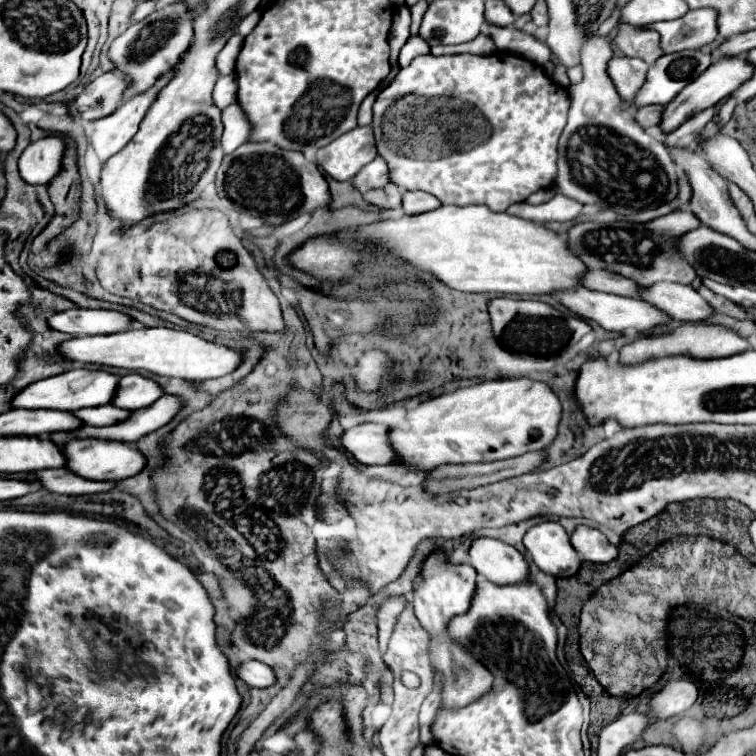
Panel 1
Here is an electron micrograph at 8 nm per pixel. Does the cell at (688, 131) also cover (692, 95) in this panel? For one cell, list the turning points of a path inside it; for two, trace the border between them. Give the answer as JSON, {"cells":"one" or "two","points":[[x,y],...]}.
{"cells":"two","points":[[664,135],[681,126],[693,114],[707,108],[718,107]]}

